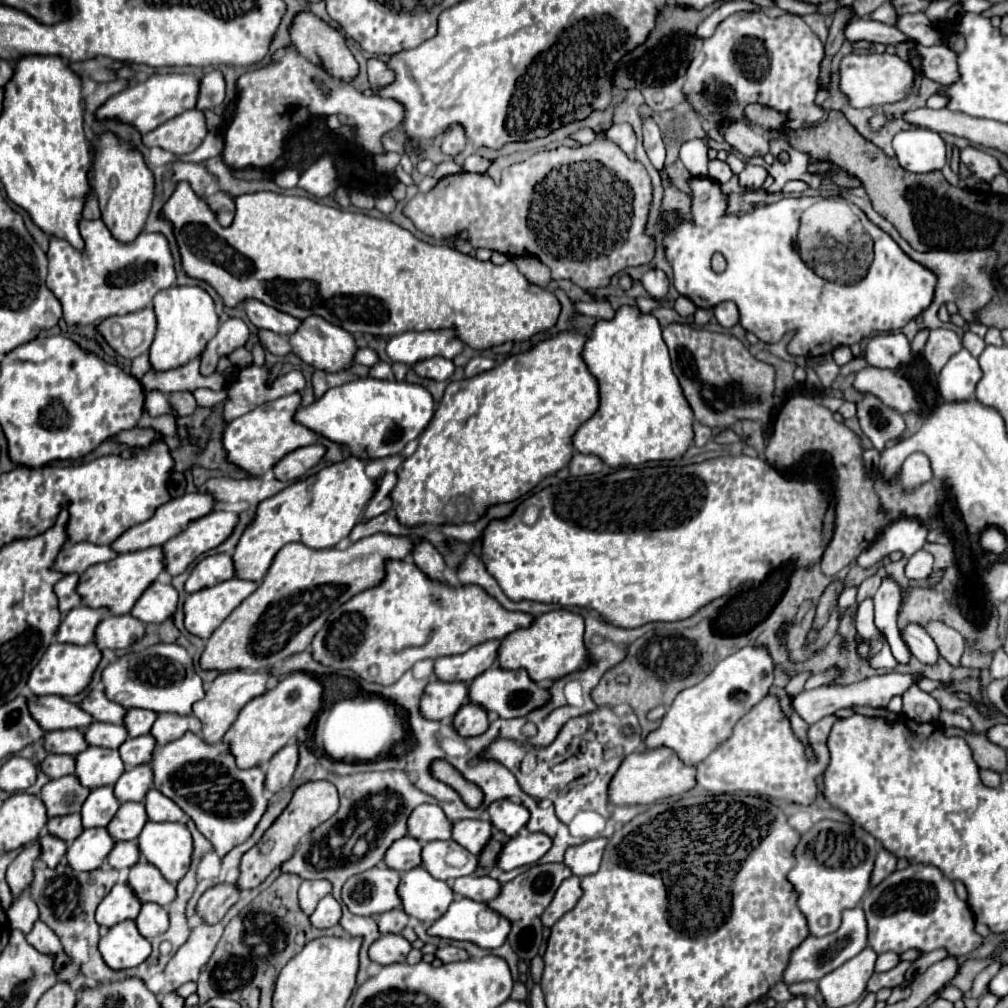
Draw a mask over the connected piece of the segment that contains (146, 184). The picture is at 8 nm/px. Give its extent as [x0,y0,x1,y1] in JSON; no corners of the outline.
[92,134,154,244]

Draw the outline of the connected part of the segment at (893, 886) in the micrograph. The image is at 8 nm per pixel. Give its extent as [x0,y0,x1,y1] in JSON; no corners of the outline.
[862,864,982,956]

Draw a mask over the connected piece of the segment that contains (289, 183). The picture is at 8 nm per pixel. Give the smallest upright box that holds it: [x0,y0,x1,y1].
[274,167,300,190]

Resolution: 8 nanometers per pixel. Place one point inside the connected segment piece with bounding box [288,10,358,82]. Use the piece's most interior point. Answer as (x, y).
(314, 38)

